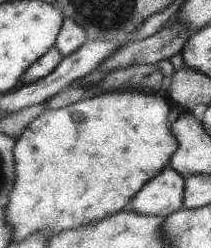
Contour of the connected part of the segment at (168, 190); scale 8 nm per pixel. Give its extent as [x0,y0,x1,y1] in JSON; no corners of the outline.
[122,166,185,217]

